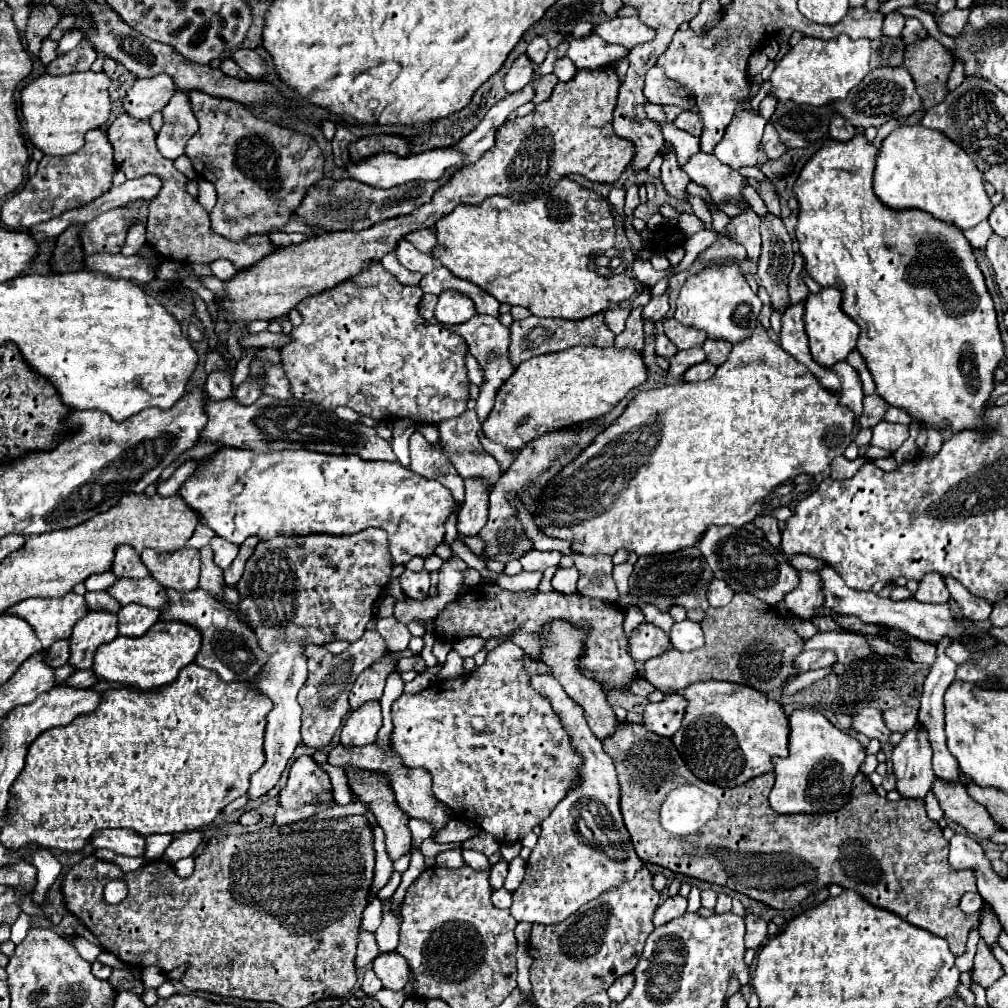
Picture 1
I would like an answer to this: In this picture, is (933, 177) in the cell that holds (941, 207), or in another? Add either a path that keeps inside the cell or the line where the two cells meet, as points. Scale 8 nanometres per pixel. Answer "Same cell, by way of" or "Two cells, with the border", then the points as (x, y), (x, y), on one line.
Same cell, by way of (936, 194)

